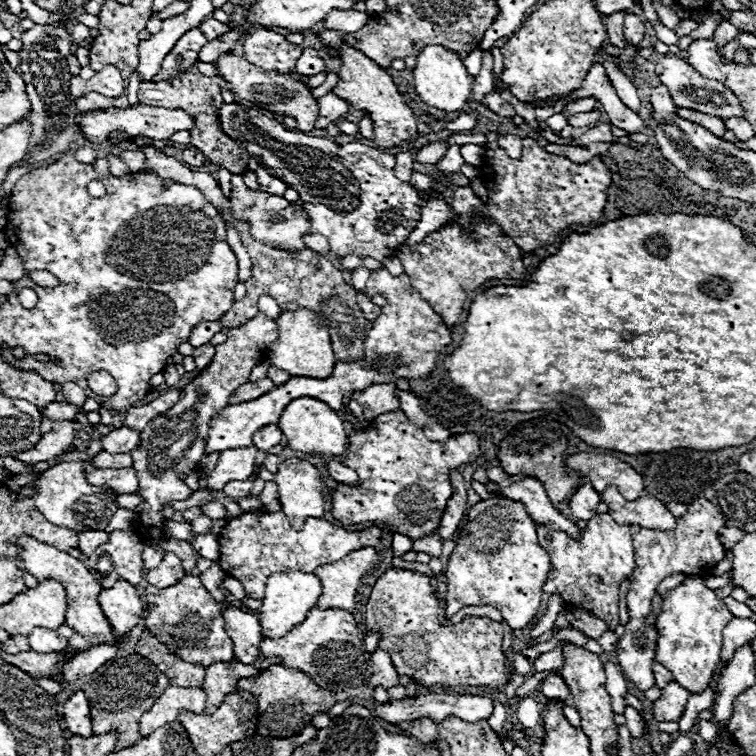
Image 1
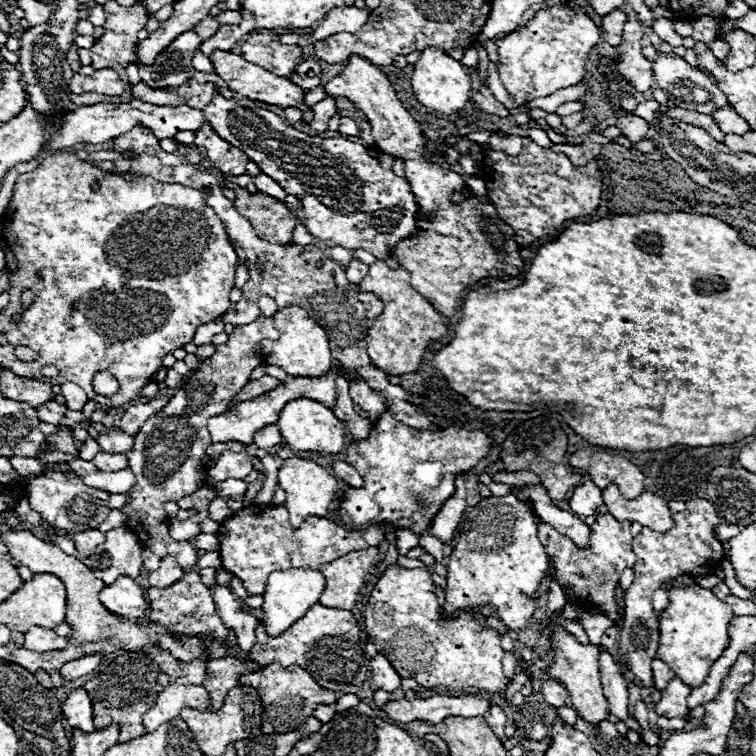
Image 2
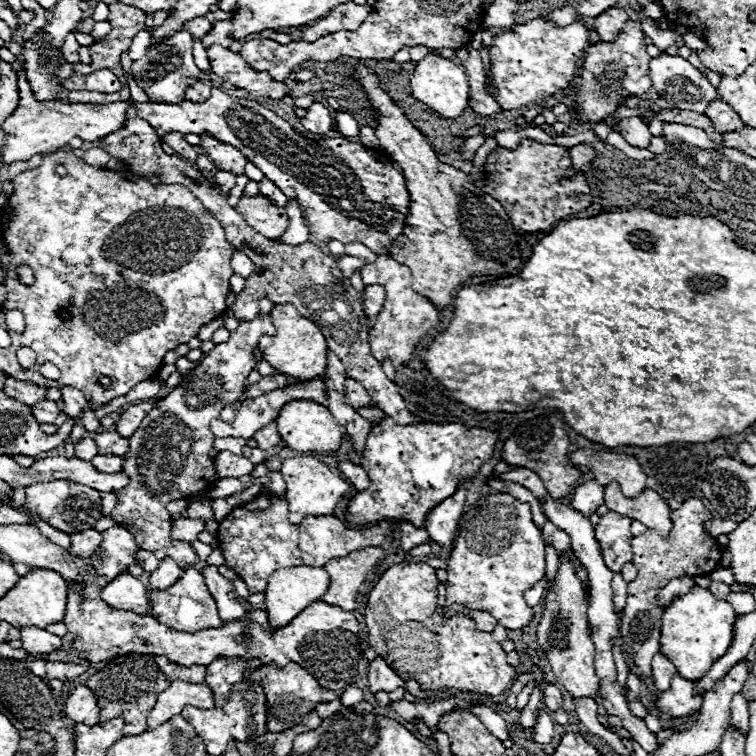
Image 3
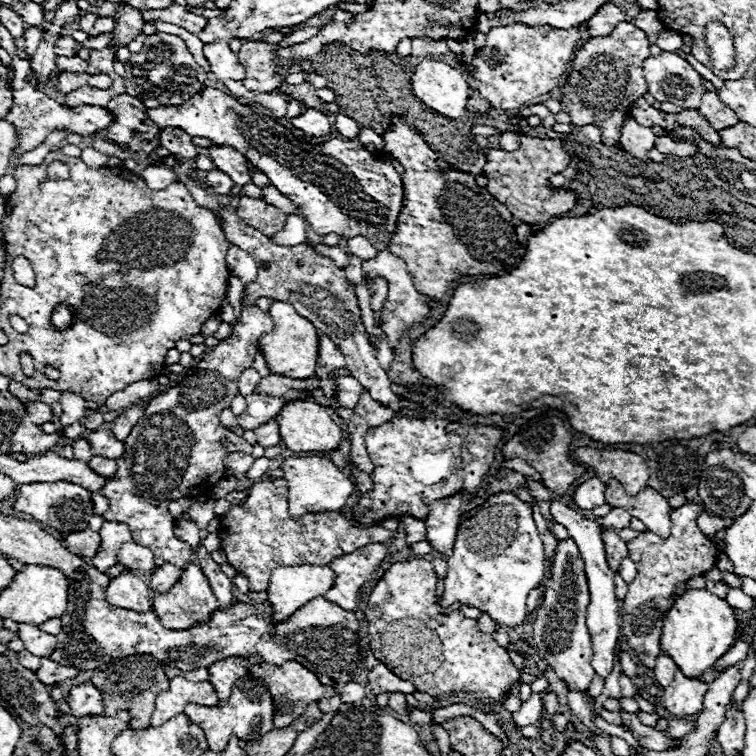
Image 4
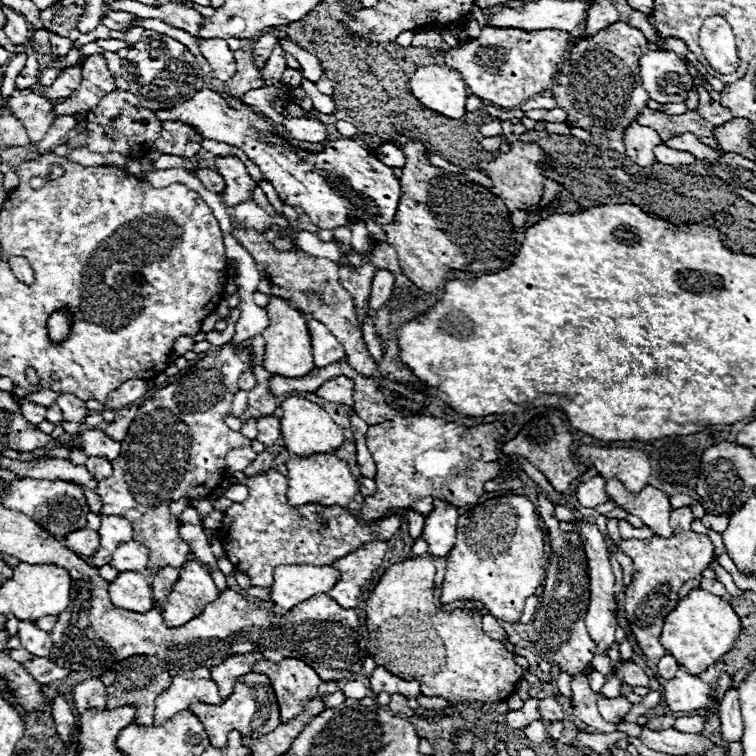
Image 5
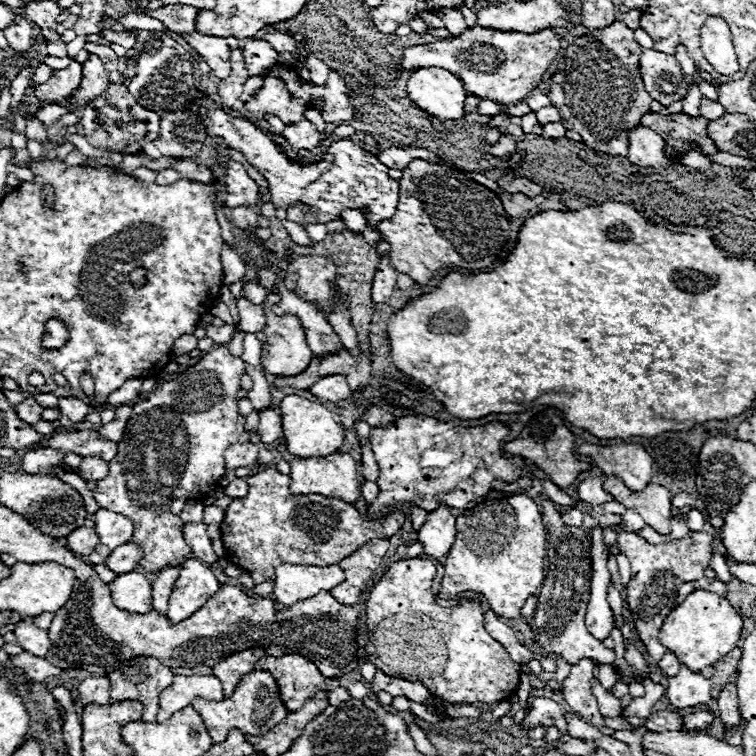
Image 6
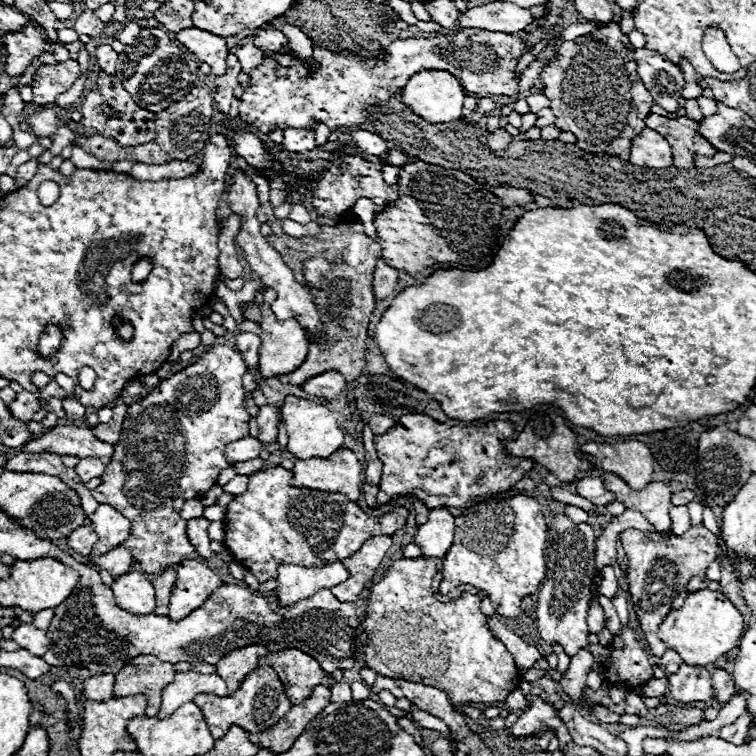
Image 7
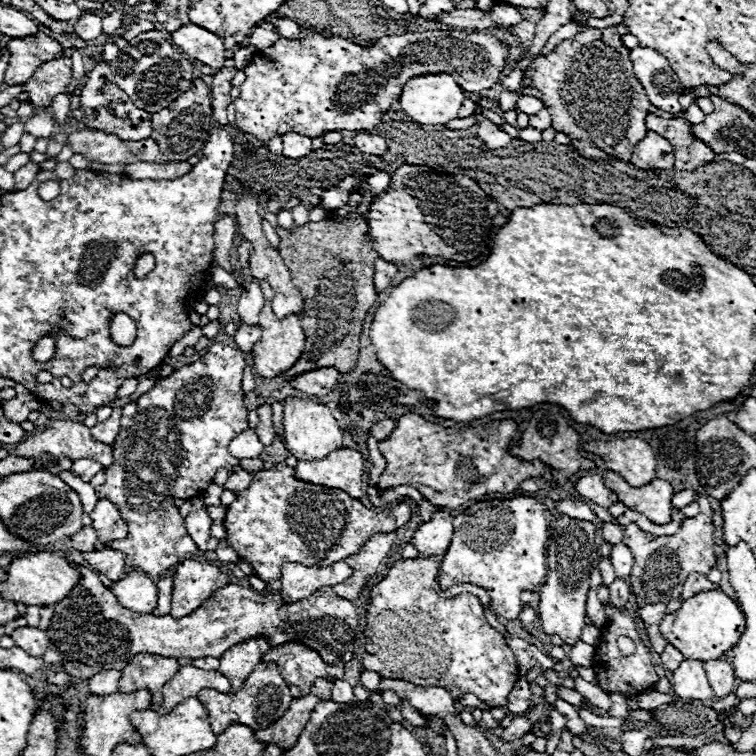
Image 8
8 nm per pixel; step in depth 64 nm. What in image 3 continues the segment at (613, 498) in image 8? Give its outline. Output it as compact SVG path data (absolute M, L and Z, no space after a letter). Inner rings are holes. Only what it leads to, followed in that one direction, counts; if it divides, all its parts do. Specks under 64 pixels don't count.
M590 480L574 490L570 506L582 514L594 514L596 508L602 504L604 504L604 486L600 486L596 480Z

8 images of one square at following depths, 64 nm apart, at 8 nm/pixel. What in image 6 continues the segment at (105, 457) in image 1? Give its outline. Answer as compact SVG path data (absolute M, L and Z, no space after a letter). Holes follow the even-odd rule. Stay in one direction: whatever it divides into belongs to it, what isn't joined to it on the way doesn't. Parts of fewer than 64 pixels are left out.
M84 458L80 468L82 478L88 480L104 480L108 476L108 462L100 462L100 458Z

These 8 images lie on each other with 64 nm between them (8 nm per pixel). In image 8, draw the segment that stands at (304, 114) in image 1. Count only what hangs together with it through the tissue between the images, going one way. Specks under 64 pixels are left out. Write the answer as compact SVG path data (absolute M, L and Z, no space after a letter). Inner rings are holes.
M188 24L182 26L180 30L172 32L172 42L184 50L190 58L200 60L208 66L212 66L216 72L220 72L224 68L224 60L226 60L226 48L224 48L224 40L196 24Z

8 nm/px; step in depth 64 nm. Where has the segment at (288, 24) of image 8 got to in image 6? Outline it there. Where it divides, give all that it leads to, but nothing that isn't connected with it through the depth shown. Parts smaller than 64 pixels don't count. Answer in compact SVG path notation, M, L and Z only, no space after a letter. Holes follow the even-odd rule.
M314 54L308 56L308 60L306 60L304 66L310 70L310 78L312 78L314 84L324 84L324 82L328 82L328 72L330 72L330 70L328 70L326 64L320 62Z

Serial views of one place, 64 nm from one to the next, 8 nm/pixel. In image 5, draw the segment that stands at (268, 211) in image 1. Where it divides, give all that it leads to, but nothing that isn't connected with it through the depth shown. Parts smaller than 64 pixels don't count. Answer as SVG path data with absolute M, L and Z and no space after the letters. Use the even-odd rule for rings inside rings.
M248 200L248 202L240 202L238 206L234 206L234 218L240 226L244 228L254 228L258 232L266 232L270 230L274 224L290 230L288 220L282 216L282 214L276 214L276 212L268 212L264 210L262 206L258 206L254 200Z

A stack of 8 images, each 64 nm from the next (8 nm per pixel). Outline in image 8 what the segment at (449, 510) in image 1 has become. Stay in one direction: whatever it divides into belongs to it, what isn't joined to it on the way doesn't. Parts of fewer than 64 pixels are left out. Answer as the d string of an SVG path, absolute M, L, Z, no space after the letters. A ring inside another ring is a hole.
M444 510L432 514L428 522L424 522L412 536L412 544L420 552L420 556L444 556L452 542L454 526L452 516Z

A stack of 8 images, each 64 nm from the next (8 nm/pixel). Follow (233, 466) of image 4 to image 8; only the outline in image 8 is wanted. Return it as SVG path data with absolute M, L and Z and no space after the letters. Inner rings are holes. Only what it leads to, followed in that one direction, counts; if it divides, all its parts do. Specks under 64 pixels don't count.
M244 430L242 434L238 434L230 444L228 444L228 454L232 454L234 458L238 460L244 460L244 458L258 458L262 456L264 452L264 446L262 442L258 440L256 432L254 430Z

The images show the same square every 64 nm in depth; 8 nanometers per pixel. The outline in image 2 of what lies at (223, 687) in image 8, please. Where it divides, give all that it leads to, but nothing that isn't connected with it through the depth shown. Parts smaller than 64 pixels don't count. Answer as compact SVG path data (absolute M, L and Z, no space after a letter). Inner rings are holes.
M172 682L164 692L158 694L154 706L144 714L144 730L152 732L164 722L170 722L180 714L182 708L208 710L208 692L204 686L182 686Z

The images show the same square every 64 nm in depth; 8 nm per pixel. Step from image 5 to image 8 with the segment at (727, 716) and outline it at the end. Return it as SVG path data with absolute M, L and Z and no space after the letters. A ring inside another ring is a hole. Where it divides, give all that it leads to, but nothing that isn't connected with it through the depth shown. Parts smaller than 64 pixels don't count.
M712 660L712 662L704 662L710 686L716 694L716 698L724 698L728 696L734 686L736 686L736 678L734 678L734 670L728 662L720 662L720 660Z

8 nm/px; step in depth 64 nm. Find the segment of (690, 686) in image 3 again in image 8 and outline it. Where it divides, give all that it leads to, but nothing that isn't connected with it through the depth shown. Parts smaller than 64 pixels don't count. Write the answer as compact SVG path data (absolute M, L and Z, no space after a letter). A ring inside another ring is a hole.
M684 660L672 672L672 690L682 700L708 700L714 696L702 662Z

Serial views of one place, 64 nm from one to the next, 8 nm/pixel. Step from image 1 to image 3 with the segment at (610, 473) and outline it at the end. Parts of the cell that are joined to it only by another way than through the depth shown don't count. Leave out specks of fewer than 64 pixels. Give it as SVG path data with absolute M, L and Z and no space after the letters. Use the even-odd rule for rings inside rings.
M576 450L570 454L570 462L586 466L600 486L606 486L610 480L618 482L626 498L634 498L646 490L646 474L634 456L610 454L602 450Z

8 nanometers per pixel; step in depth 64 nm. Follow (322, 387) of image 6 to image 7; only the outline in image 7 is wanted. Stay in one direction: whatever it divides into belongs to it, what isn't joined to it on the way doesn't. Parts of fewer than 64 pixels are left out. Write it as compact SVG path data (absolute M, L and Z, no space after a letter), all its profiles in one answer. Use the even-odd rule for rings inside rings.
M324 372L320 376L310 378L306 384L302 384L302 390L318 398L334 400L336 396L340 396L346 390L346 382L340 372Z

